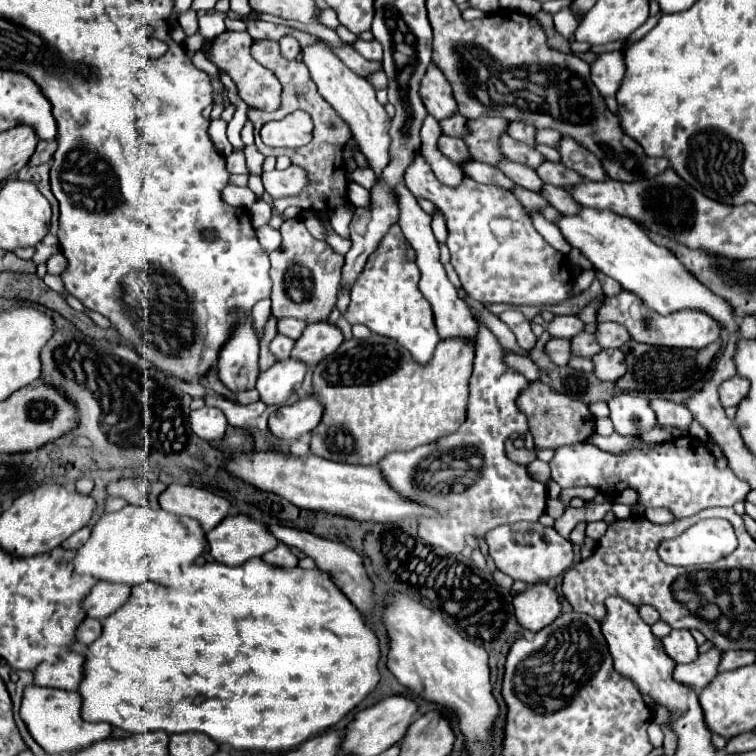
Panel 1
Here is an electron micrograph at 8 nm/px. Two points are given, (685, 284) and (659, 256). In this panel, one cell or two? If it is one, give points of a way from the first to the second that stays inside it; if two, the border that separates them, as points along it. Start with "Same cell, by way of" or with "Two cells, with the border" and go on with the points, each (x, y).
Same cell, by way of (666, 276)

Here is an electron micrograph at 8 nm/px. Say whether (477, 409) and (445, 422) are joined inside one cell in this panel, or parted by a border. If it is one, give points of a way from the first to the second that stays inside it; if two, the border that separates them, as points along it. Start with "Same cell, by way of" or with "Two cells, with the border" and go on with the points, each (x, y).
Two cells, with the border (415, 448), (454, 434), (464, 424), (465, 418), (467, 418), (469, 401), (469, 380), (473, 370)

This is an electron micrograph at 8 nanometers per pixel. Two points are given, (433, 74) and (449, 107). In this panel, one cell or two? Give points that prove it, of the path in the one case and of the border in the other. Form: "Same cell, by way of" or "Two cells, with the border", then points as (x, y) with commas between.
Same cell, by way of (441, 86), (437, 97)

